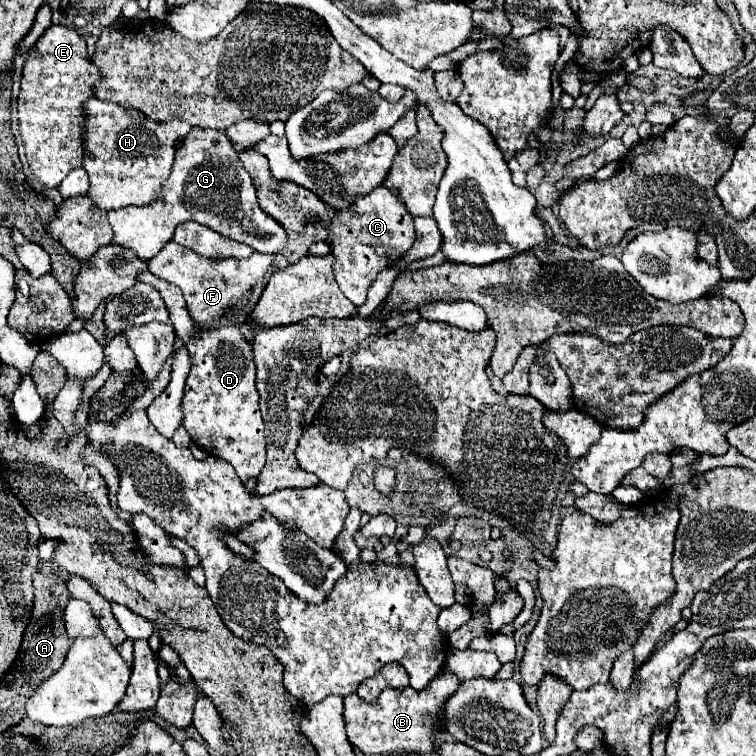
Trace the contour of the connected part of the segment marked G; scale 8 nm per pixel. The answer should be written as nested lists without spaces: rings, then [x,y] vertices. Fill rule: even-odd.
[[[191,127],[189,135],[175,149],[175,163],[161,195],[143,207],[109,211],[109,223],[113,225],[111,243],[131,249],[141,261],[151,261],[171,241],[175,225],[185,221],[205,225],[219,235],[253,247],[257,253],[279,253],[287,247],[285,229],[259,207],[253,181],[225,131]]]

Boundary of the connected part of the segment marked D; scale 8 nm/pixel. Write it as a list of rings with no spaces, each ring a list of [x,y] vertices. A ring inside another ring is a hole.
[[[141,271],[137,279],[159,289],[171,313],[175,335],[183,341],[191,355],[191,371],[183,397],[183,427],[189,431],[191,439],[209,455],[229,461],[241,481],[259,475],[265,465],[267,441],[259,411],[259,393],[255,389],[255,365],[251,361],[249,341],[241,335],[237,325],[217,327],[199,335],[201,329],[191,321],[183,295],[175,285],[159,277],[151,277],[147,271]]]

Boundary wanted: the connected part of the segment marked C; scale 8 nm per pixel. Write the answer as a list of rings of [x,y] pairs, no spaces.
[[[379,185],[369,195],[357,195],[351,209],[333,213],[327,241],[331,245],[331,255],[335,257],[335,279],[343,295],[359,307],[366,302],[367,289],[379,271],[391,267],[393,261],[401,259],[415,243],[413,217],[395,191]]]

